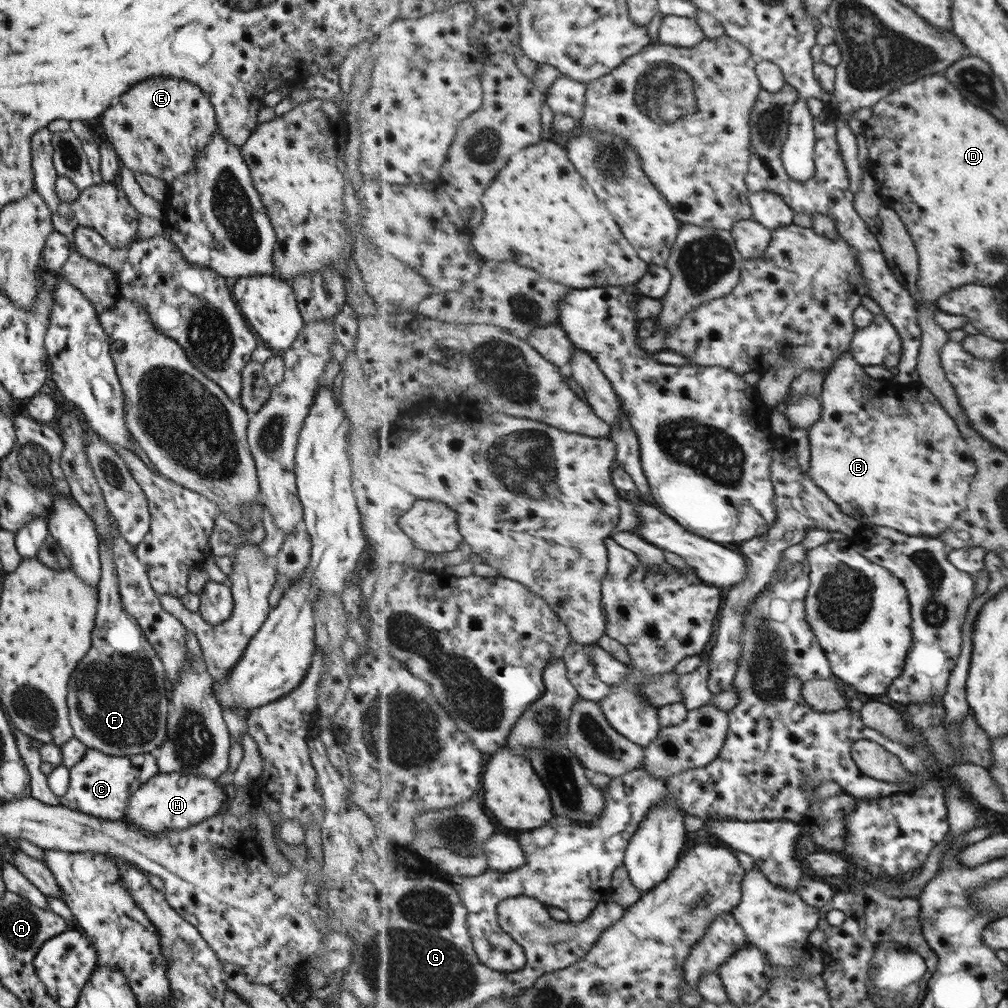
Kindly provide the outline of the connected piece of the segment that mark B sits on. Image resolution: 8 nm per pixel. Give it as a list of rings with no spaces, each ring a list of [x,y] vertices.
[[[848,351],[839,360],[835,360],[835,365],[831,373],[826,377],[828,381],[827,391],[823,394],[823,412],[821,419],[813,426],[808,428],[809,438],[811,443],[812,463],[809,474],[815,480],[815,484],[819,488],[823,488],[839,506],[842,511],[857,519],[861,526],[877,525],[881,527],[894,528],[899,532],[907,533],[909,536],[927,536],[937,537],[941,532],[945,532],[955,524],[955,520],[959,518],[959,514],[963,510],[967,510],[967,494],[971,492],[972,483],[974,482],[977,472],[977,464],[974,459],[970,445],[962,437],[962,432],[959,430],[958,424],[947,413],[932,390],[919,383],[904,385],[898,382],[894,377],[890,381],[875,380],[871,378],[865,370],[863,365],[855,361],[852,353]]]

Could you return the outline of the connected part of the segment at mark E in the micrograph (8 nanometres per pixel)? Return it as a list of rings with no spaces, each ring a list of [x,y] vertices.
[[[168,76],[142,80],[112,100],[100,115],[100,126],[121,167],[146,172],[166,184],[194,168],[194,158],[217,130],[213,107],[200,88]]]

